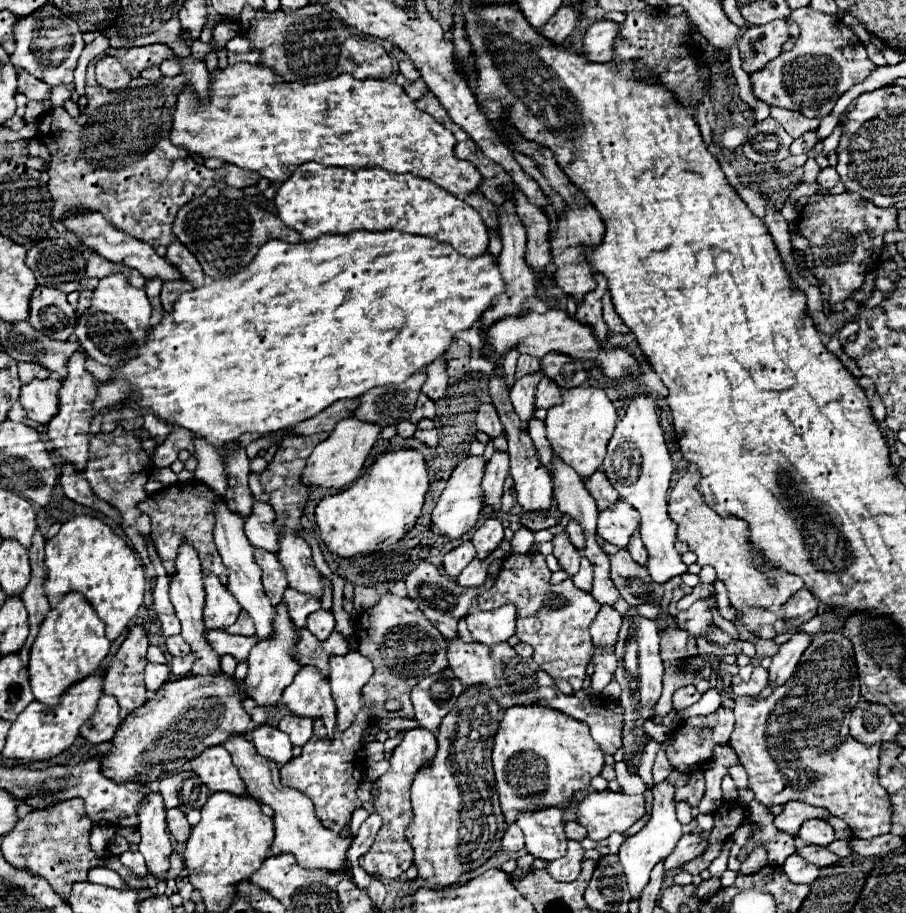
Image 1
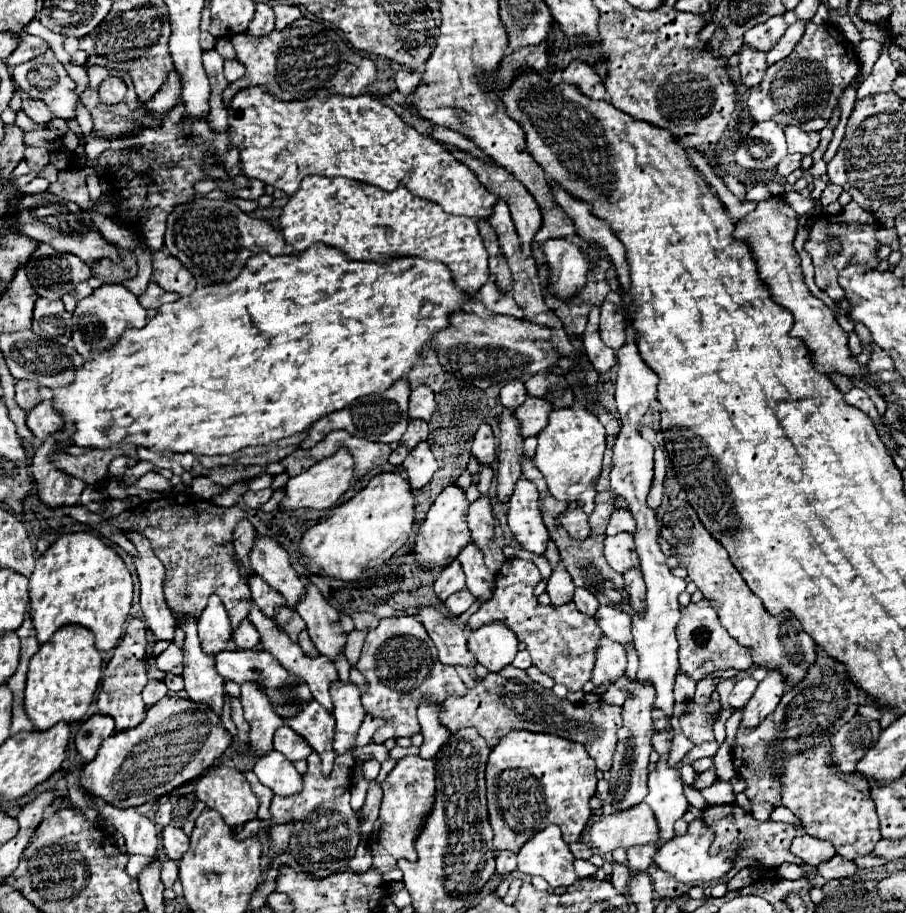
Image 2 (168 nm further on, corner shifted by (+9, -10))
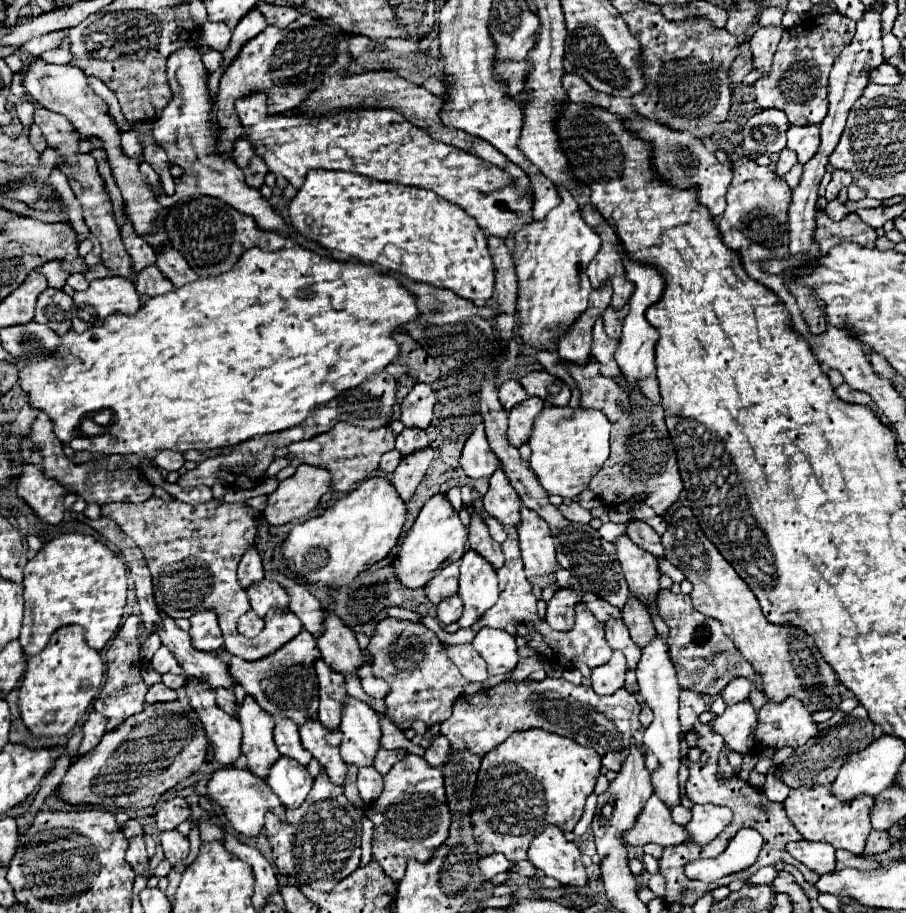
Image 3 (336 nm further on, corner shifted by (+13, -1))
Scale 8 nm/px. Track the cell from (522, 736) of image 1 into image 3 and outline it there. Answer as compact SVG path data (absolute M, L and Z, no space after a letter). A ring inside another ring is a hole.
M526 729L524 733L512 733L508 741L492 749L482 757L482 767L478 771L478 781L472 797L472 823L474 833L480 843L480 855L504 853L512 863L526 859L526 849L546 825L554 823L562 831L572 831L584 813L584 801L594 791L596 779L600 775L600 755L594 749L582 747L568 737L556 737L544 733L544 729Z

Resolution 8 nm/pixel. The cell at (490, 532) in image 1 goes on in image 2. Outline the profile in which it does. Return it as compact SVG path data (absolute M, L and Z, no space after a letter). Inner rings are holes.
M468 544L460 556L458 556L462 568L464 568L464 574L466 574L466 588L472 592L472 596L482 604L482 602L488 602L494 594L494 588L496 588L496 578L494 574L486 568L484 564L484 556L480 554L478 546L476 544Z

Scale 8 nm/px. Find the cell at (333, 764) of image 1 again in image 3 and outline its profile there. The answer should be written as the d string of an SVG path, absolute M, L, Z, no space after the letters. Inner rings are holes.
M324 769L312 783L312 789L302 807L284 809L286 819L278 819L276 813L266 817L266 837L274 851L274 863L280 873L290 875L298 883L312 885L320 891L330 891L338 881L348 877L360 863L360 813L346 801L344 789L332 785Z

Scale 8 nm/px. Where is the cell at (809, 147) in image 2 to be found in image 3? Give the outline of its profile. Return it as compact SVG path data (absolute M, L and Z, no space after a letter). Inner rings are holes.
M790 125L788 127L788 149L798 153L798 161L806 163L820 145L818 125Z

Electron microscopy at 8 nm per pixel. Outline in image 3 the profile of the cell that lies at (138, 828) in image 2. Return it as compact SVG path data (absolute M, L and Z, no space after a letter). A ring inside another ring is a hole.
M144 833L134 835L130 839L130 845L126 849L126 861L132 865L136 875L148 873L148 855L146 855L146 843L144 843Z

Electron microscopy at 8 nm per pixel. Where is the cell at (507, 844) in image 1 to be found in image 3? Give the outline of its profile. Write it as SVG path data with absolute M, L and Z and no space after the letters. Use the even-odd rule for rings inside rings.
M502 853L486 855L486 857L480 857L480 869L482 869L484 879L490 881L494 875L508 871L510 869L510 861Z

